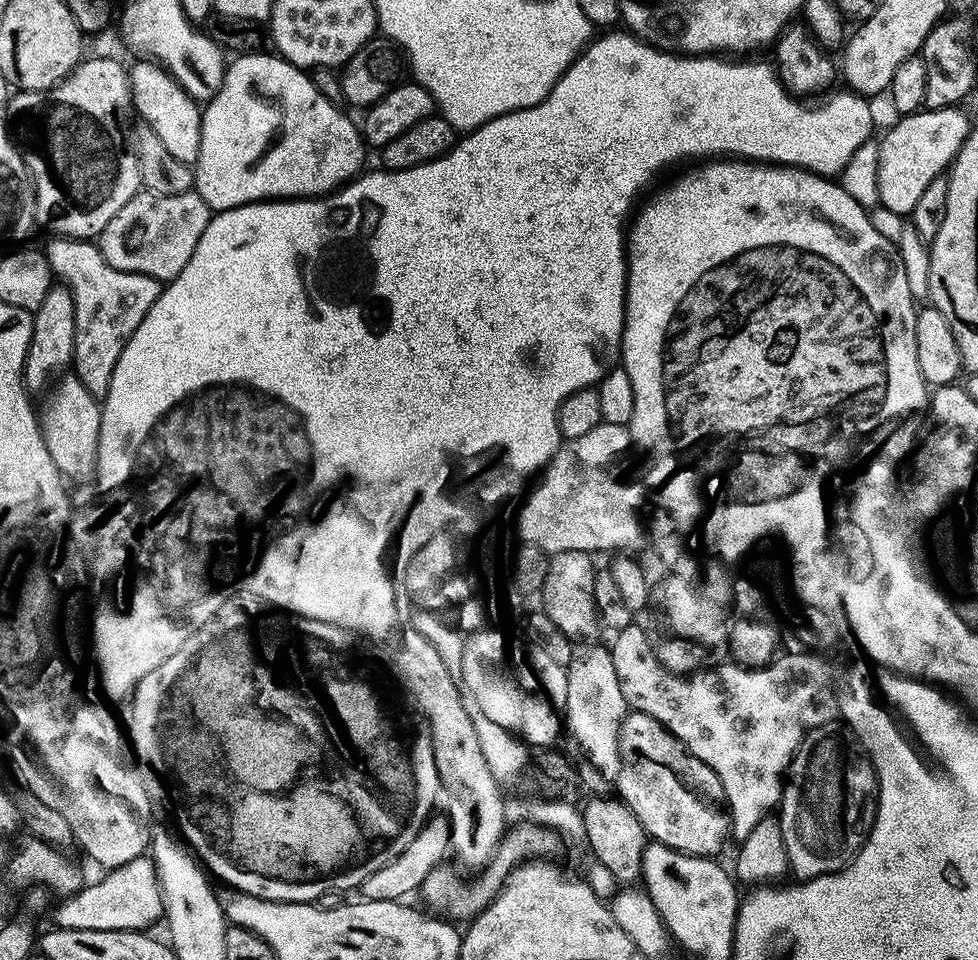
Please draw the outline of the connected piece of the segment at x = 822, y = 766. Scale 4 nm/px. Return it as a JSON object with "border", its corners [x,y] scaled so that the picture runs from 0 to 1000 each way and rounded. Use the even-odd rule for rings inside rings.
{"border":[[[867,760],[855,763],[852,767],[842,767],[837,768],[839,771],[830,780],[825,780],[826,789],[822,793],[819,791],[809,801],[808,811],[803,816],[802,827],[796,839],[806,903],[809,911],[814,911],[811,914],[819,918],[830,917],[833,913],[848,913],[850,908],[858,908],[864,900],[870,898],[887,875],[896,851],[896,799],[892,797],[892,790],[879,774],[878,768]]]}

